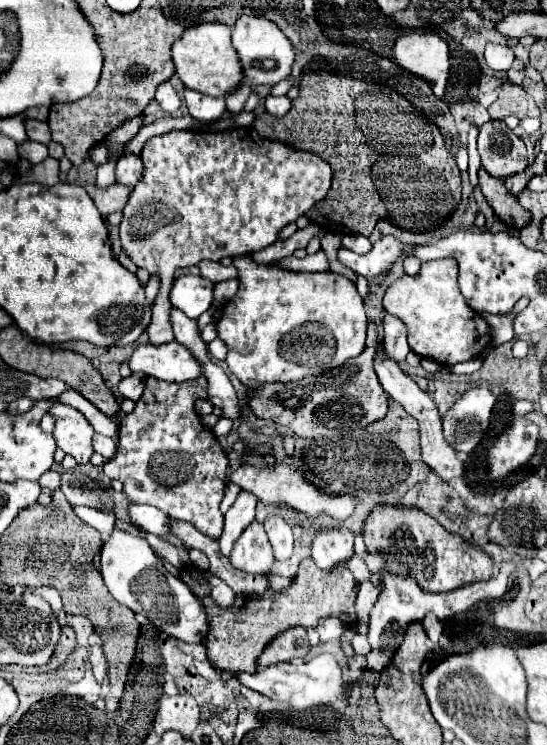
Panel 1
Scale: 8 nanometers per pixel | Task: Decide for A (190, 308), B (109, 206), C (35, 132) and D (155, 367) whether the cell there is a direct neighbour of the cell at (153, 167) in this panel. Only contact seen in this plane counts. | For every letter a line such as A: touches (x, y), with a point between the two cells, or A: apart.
A: touches (170, 289)
B: touches (128, 198)
C: apart
D: touches (162, 343)

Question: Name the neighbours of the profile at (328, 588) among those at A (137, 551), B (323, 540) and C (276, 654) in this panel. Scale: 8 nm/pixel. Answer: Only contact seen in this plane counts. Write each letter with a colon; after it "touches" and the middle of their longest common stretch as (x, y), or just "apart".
A: touches (201, 603)
B: touches (325, 569)
C: touches (269, 642)

